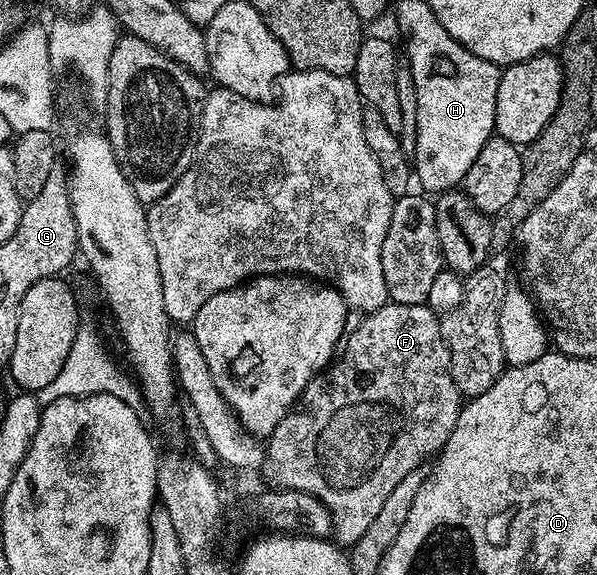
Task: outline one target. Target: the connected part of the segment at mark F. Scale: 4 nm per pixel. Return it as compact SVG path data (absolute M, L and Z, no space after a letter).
M389 302L378 310L367 313L363 322L358 326L358 330L347 333L338 355L329 363L327 369L319 372L304 387L304 392L300 395L299 400L284 415L282 422L278 422L278 426L272 431L271 436L267 437L266 455L262 468L263 471L268 471L268 476L273 480L273 485L276 488L289 488L306 494L314 494L314 498L318 498L318 502L322 502L326 506L326 510L330 510L332 536L335 543L348 550L358 542L358 538L362 538L362 534L366 534L370 522L374 522L374 517L378 515L378 510L382 510L386 498L390 498L390 494L394 494L394 486L398 486L398 482L402 482L402 478L406 478L406 474L410 474L410 470L431 461L444 447L458 422L461 407L462 397L460 391L454 386L454 378L450 374L448 347L444 341L444 335L440 332L440 320L437 313L431 312L427 303L393 304Z

